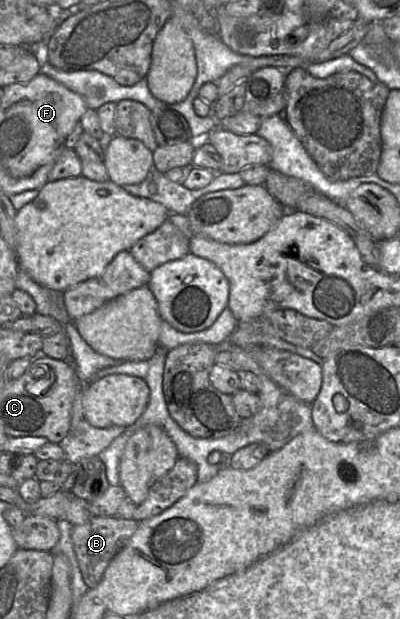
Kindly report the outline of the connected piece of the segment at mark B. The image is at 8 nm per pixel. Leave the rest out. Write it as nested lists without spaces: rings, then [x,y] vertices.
[[[93,517],[83,525],[73,525],[71,538],[80,571],[86,585],[95,588],[117,553],[126,545],[138,528],[139,522],[133,519],[116,517]]]

